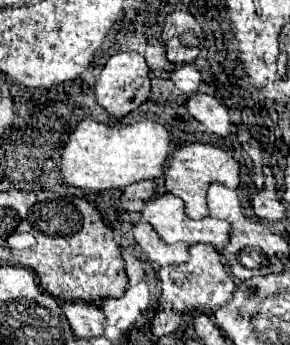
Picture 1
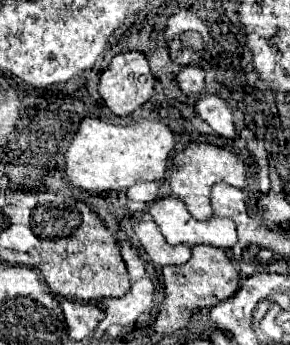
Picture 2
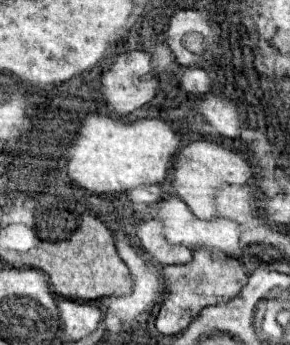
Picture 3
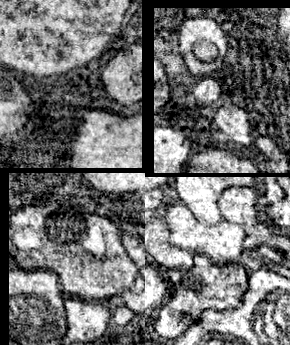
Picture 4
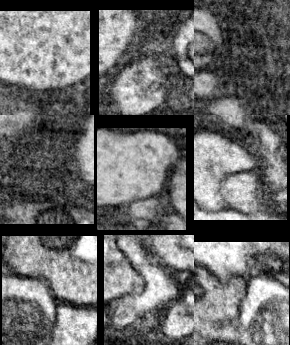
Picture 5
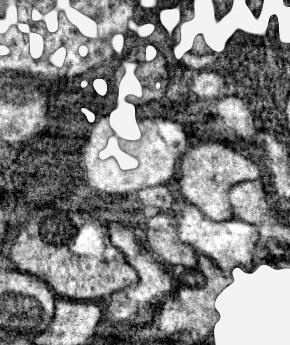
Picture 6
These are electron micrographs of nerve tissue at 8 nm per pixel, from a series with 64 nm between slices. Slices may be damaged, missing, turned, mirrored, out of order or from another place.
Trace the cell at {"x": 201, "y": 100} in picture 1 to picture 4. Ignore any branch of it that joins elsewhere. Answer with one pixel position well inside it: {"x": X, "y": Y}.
{"x": 235, "y": 121}

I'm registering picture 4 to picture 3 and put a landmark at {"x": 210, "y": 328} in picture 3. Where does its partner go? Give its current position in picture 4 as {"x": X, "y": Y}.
{"x": 210, "y": 332}

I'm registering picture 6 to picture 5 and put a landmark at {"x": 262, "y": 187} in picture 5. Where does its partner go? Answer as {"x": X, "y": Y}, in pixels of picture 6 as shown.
{"x": 265, "y": 197}

